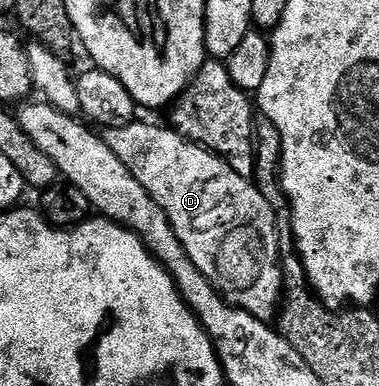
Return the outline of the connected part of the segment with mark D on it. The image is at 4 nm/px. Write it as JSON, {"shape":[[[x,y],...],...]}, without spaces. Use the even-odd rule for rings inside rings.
{"shape":[[[135,122],[128,126],[105,129],[104,139],[112,150],[112,154],[116,154],[116,158],[120,158],[120,162],[124,162],[124,166],[128,166],[132,178],[136,178],[136,182],[140,182],[140,186],[144,186],[144,190],[148,190],[148,194],[154,199],[156,206],[160,206],[160,210],[164,210],[176,238],[180,238],[180,242],[184,246],[188,258],[196,264],[196,270],[200,270],[200,274],[204,274],[204,278],[220,293],[223,300],[234,308],[252,314],[257,320],[273,321],[279,311],[280,301],[284,295],[284,268],[278,265],[278,224],[274,221],[273,210],[270,209],[273,208],[271,201],[266,199],[265,194],[258,189],[253,180],[240,178],[240,174],[236,174],[236,170],[232,170],[232,166],[228,166],[228,162],[221,160],[215,152],[208,151],[201,144],[194,144],[192,141],[184,139],[180,133],[174,131],[173,127],[165,127],[157,128],[154,124]]]}

